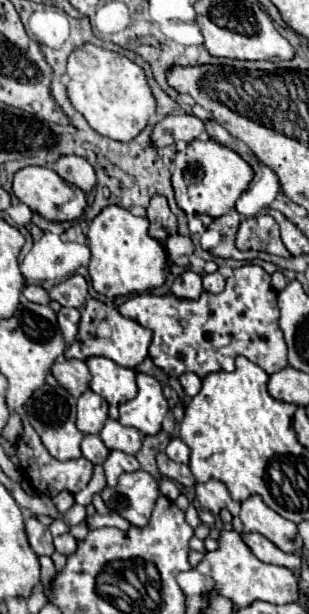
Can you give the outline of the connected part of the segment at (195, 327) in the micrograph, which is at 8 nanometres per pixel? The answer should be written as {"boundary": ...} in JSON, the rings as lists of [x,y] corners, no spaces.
{"boundary":[[[243,265],[235,269],[235,275],[227,279],[227,287],[223,293],[207,293],[203,291],[197,301],[177,299],[175,295],[154,295],[151,293],[133,294],[119,305],[119,313],[123,317],[135,319],[143,327],[153,331],[153,341],[149,345],[149,357],[157,367],[161,367],[169,377],[179,377],[183,373],[195,373],[201,379],[215,371],[233,371],[235,357],[243,355],[251,363],[259,365],[267,375],[273,375],[285,369],[287,363],[287,347],[283,341],[283,333],[279,329],[279,309],[277,309],[277,293],[271,289],[271,275],[265,273],[259,265]]]}

